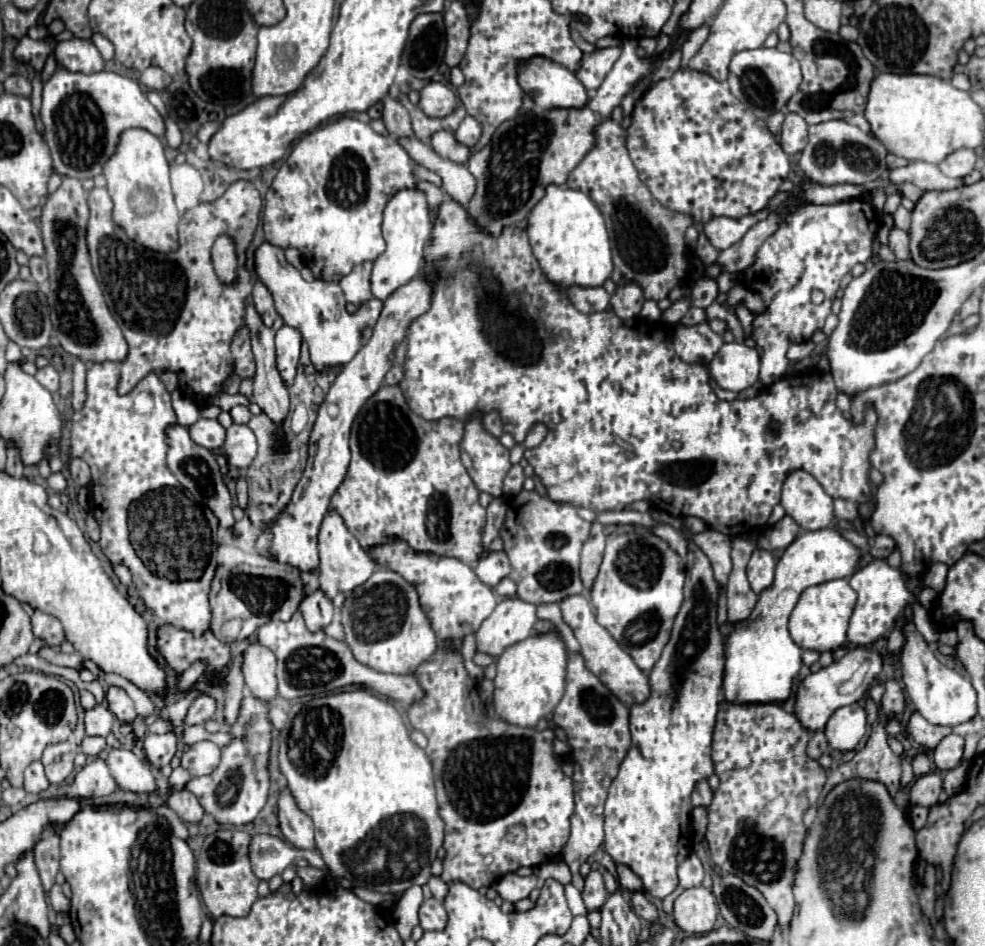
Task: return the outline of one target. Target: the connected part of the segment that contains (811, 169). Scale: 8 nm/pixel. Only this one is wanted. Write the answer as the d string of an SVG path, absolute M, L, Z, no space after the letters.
M830 120L808 130L808 144L802 150L800 168L804 174L818 184L868 184L878 180L886 172L886 148L874 136L862 132L858 126L848 124L846 120Z

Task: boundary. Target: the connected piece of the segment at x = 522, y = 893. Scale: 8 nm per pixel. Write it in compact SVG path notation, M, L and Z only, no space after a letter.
M506 874L498 882L492 884L492 888L498 892L498 896L512 904L522 898L528 898L536 886L538 886L538 876L534 876L534 874L530 874L530 876Z

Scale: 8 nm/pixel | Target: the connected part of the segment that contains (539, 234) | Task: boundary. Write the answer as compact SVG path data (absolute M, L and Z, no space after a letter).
M550 184L544 198L528 216L528 238L540 270L548 282L566 290L570 286L602 286L612 274L610 235L598 204L580 190Z

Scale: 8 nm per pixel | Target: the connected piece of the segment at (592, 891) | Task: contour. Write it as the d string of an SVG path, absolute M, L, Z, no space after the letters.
M590 872L586 876L586 886L584 886L584 892L582 892L582 898L584 898L584 904L588 910L598 910L602 908L602 904L606 902L606 888L604 888L604 880L602 880L602 874L600 872Z

